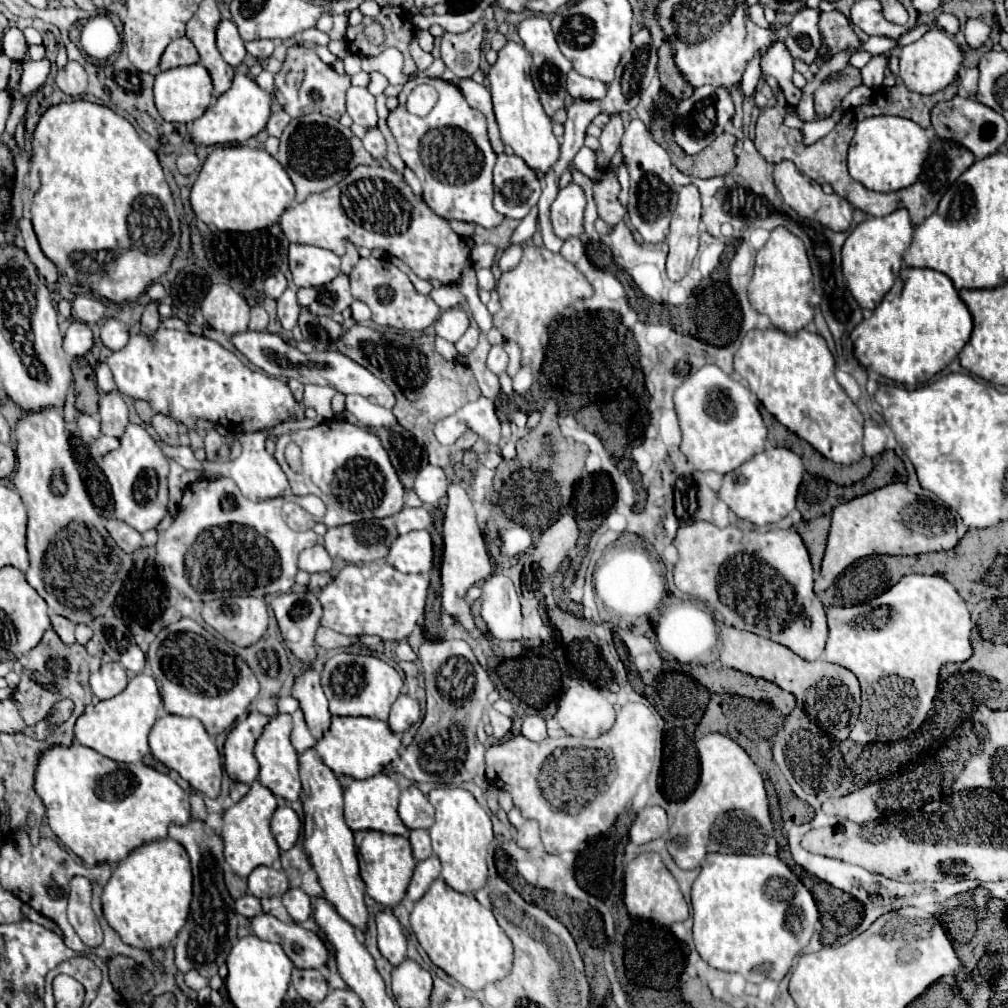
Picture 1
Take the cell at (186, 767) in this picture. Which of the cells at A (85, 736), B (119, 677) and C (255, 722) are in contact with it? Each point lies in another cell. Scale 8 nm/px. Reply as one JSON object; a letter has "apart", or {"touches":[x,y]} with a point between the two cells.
{"A":{"touches":[150,733]},"B":"apart","C":{"touches":[224,763]}}

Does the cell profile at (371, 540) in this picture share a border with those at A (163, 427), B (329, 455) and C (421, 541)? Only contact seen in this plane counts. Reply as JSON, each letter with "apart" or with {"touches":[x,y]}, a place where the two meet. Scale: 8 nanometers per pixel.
{"A":"apart","B":{"touches":[359,520]},"C":{"touches":[388,549]}}

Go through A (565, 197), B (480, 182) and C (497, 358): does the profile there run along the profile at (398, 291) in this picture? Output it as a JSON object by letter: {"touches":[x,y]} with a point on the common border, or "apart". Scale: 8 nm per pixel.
{"A":"apart","B":"apart","C":"apart"}

